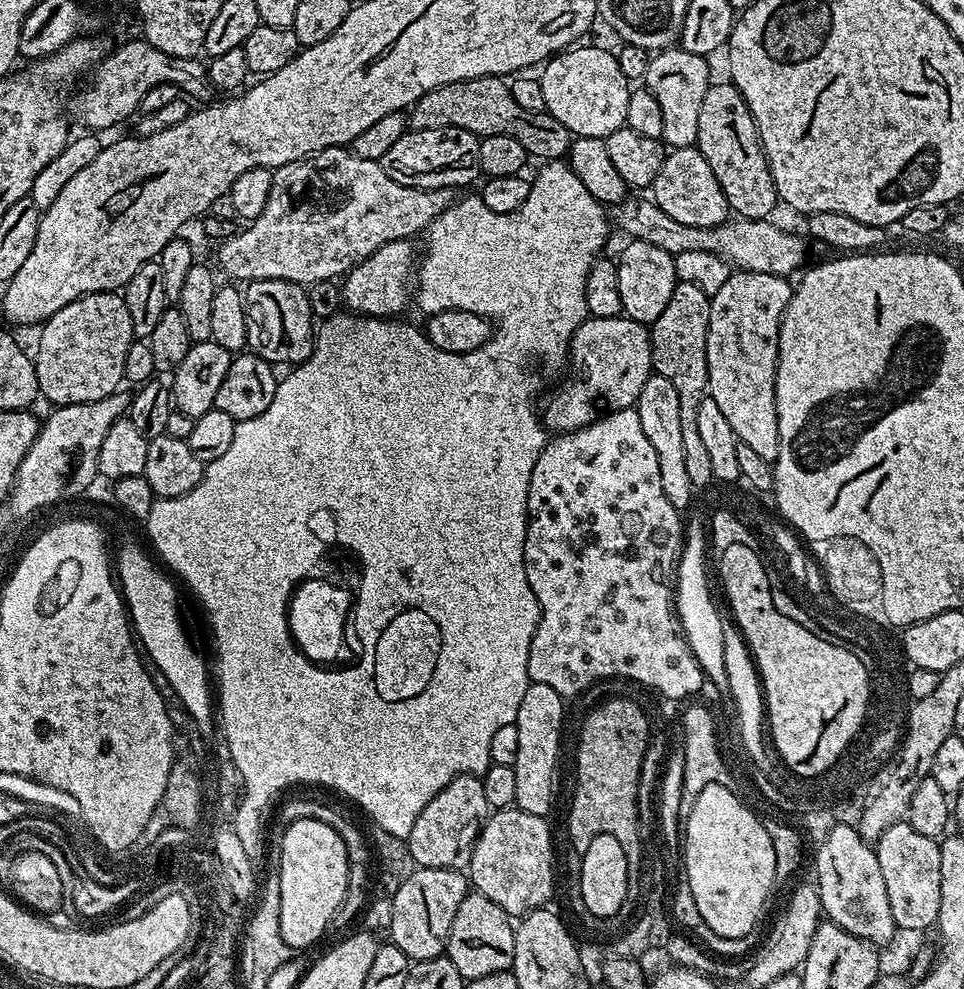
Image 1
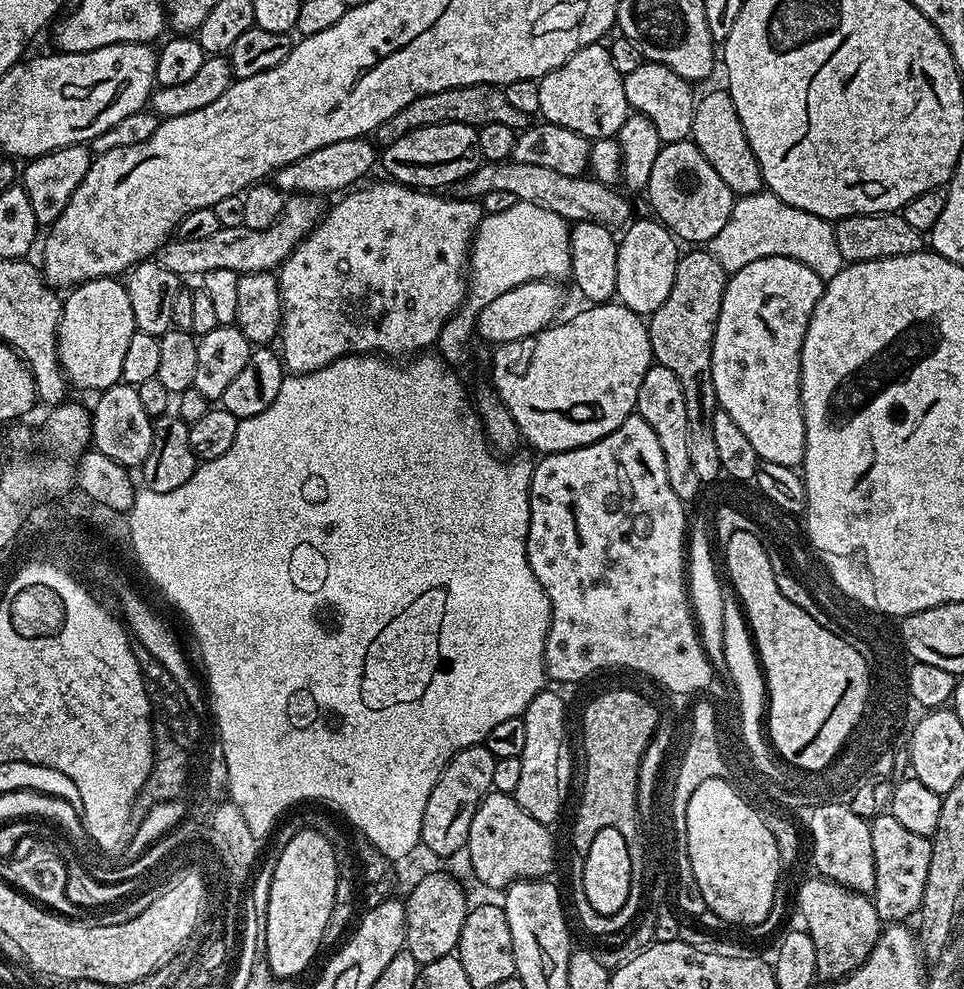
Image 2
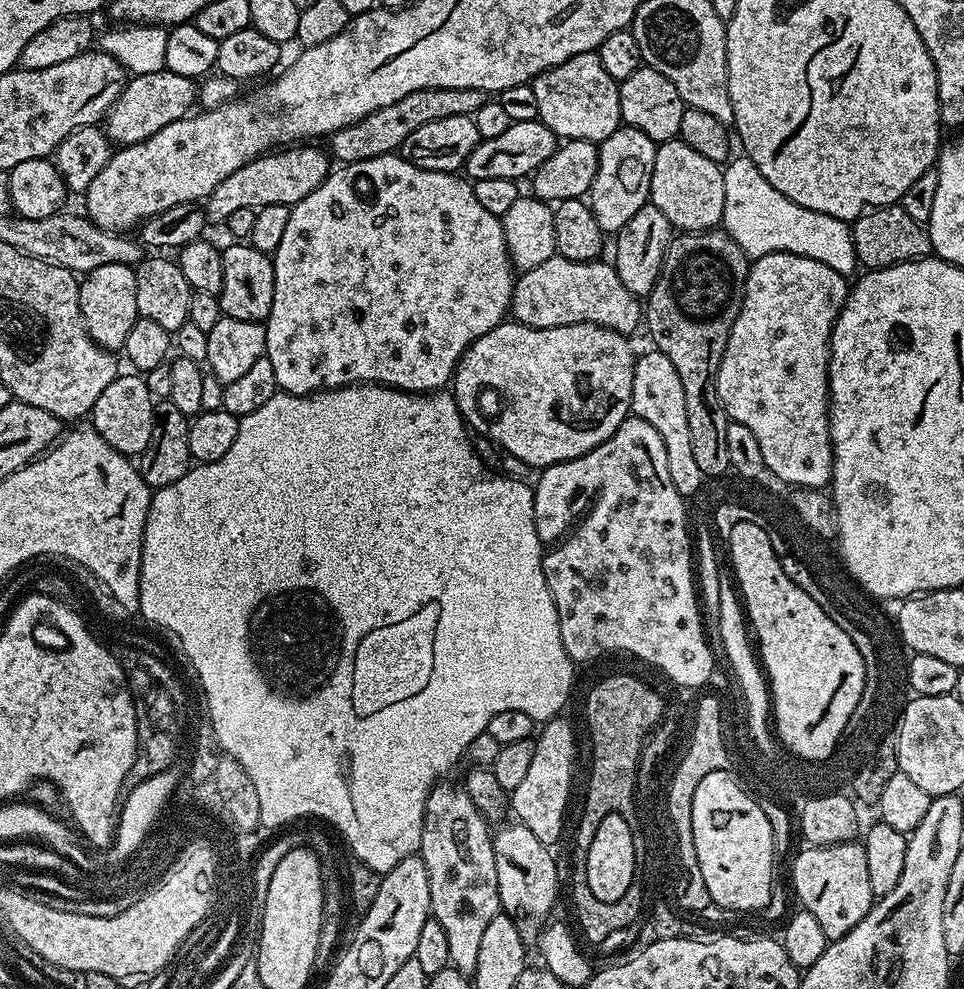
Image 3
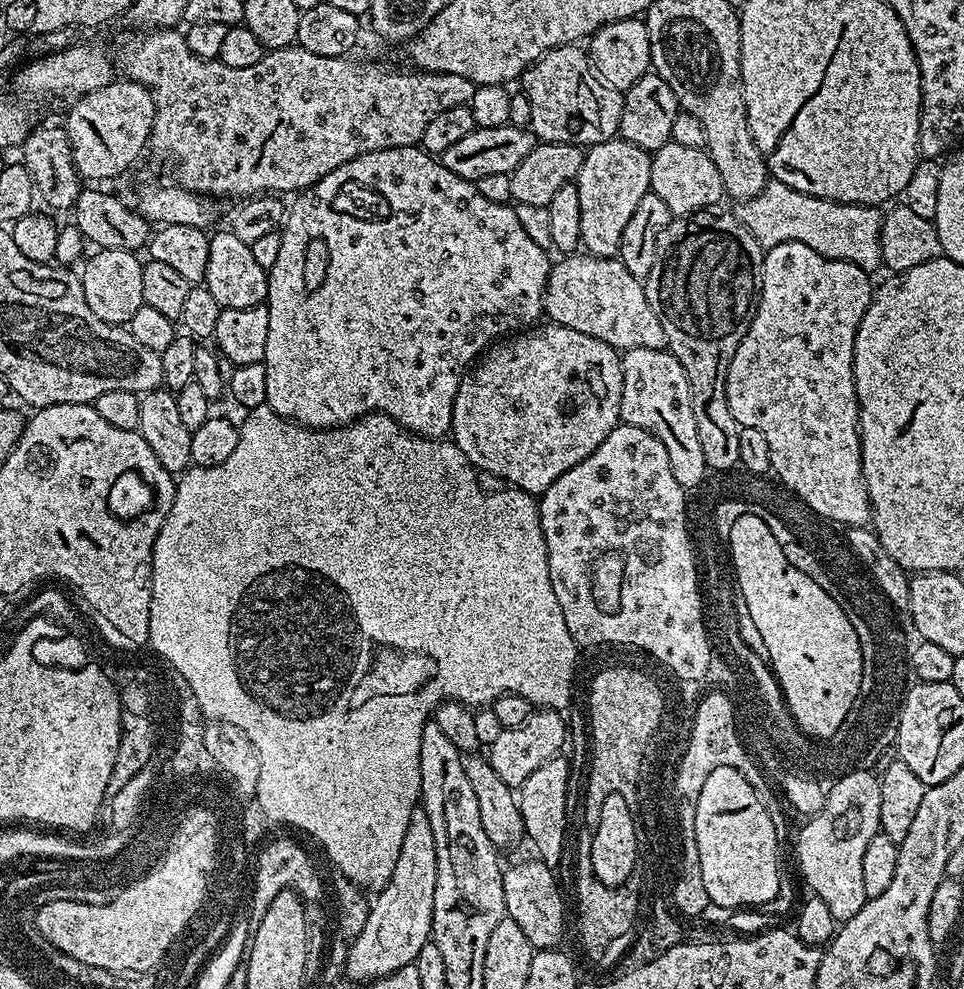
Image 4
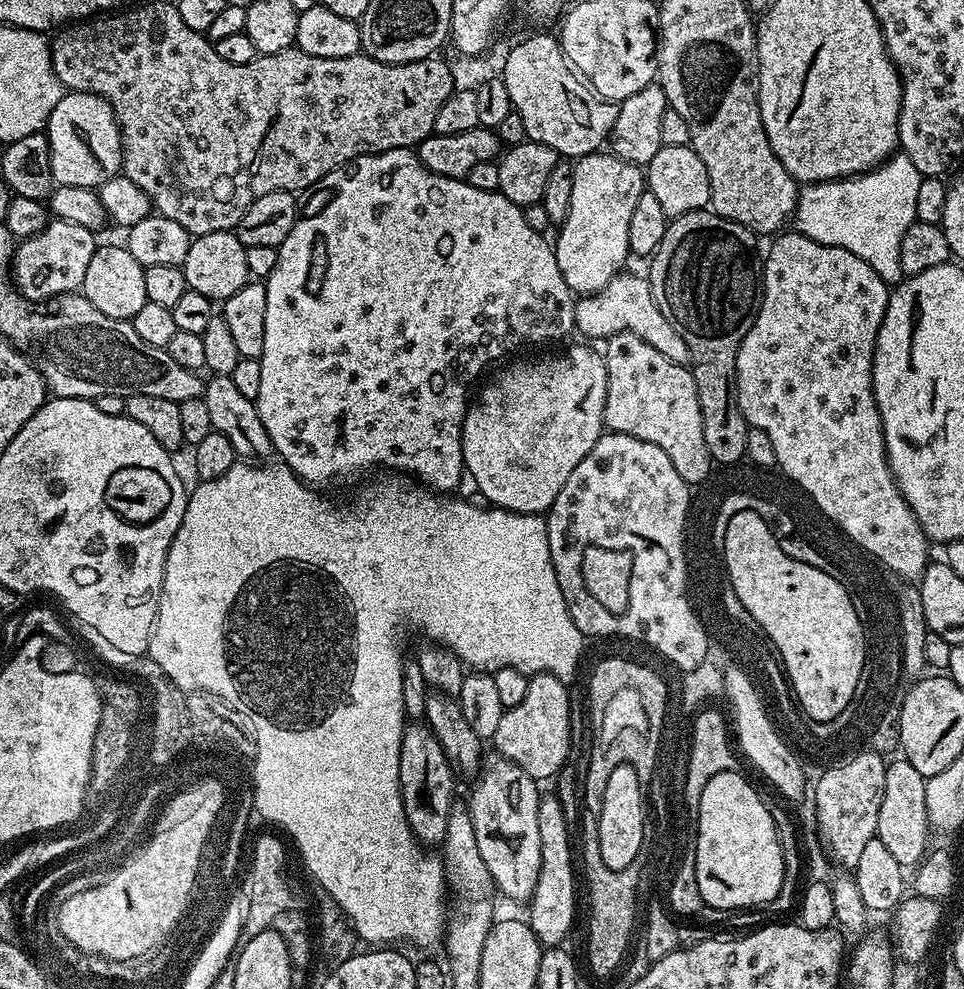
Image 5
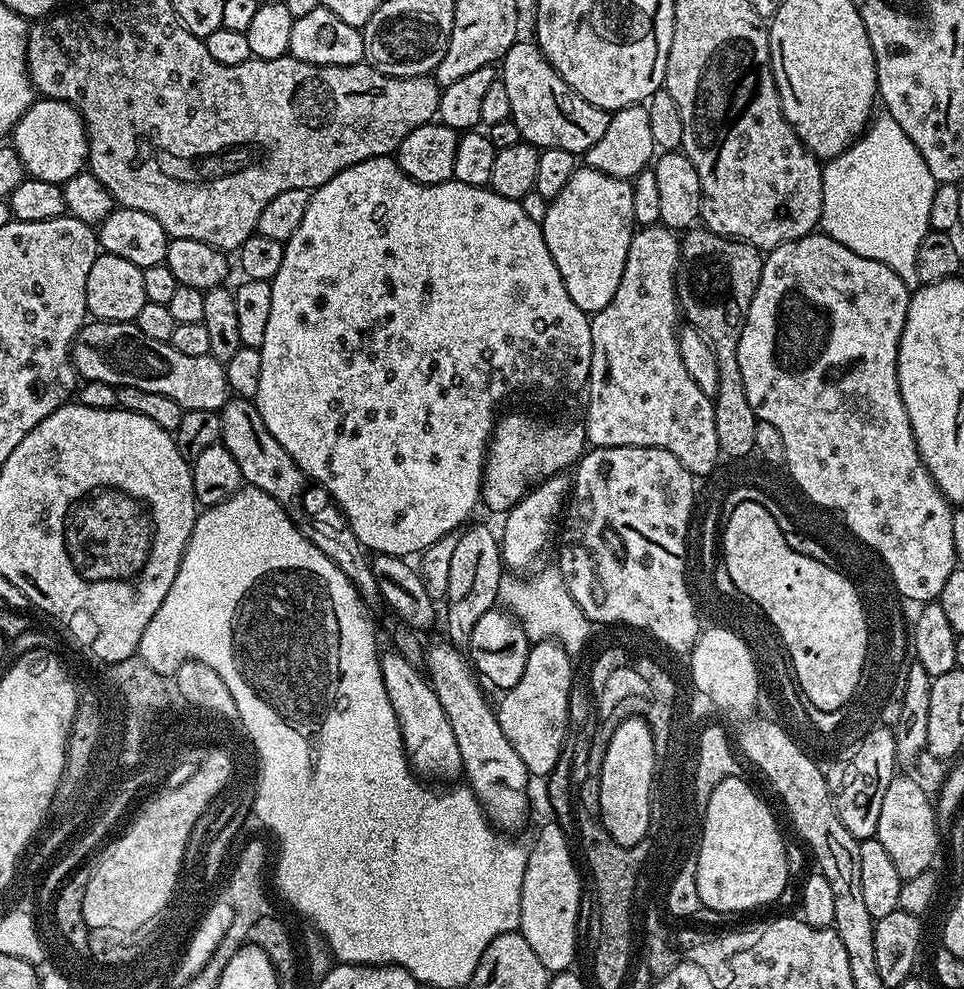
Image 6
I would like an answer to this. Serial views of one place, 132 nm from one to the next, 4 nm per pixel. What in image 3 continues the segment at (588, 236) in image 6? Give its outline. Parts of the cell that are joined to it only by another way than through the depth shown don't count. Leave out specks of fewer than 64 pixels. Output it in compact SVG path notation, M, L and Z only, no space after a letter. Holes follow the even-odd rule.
M621 126L614 130L614 134L610 134L604 140L599 141L598 147L600 150L598 154L598 174L594 174L590 203L594 218L598 218L600 229L606 234L615 234L624 229L626 222L630 222L630 218L634 218L634 214L638 214L638 210L642 210L644 204L649 203L650 178L654 170L654 154L658 144L657 141L650 139L646 134L642 134L642 130Z

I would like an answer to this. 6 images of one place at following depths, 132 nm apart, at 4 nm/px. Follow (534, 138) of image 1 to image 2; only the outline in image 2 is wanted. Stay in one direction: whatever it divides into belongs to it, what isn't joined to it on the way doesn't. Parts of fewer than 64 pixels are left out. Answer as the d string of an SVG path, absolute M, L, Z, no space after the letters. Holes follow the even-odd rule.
M471 84L461 88L451 88L450 90L438 90L434 94L426 94L422 98L414 98L398 114L386 118L375 130L374 140L381 149L389 148L402 134L410 134L410 130L418 130L422 126L438 126L446 122L458 122L477 130L490 126L491 124L501 124L510 126L517 130L528 127L530 117L522 114L510 102L506 102L506 94L503 87L495 84Z

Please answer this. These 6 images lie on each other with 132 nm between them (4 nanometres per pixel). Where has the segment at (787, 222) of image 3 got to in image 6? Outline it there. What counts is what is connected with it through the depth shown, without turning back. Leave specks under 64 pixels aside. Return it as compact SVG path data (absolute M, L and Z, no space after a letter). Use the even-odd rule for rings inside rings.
M886 114L877 115L863 134L823 169L819 223L823 235L842 242L846 250L854 250L862 258L890 266L909 290L919 288L918 246L930 231L930 206L938 182L902 126Z

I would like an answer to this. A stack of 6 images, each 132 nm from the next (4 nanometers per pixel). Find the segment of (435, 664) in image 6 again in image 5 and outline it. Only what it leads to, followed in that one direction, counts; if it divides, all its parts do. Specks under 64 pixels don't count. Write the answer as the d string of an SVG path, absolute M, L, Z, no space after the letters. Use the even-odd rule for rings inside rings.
M499 754L493 755L493 760L485 759L480 769L480 775L475 777L474 783L476 784L472 788L472 793L468 796L466 801L466 807L470 818L474 822L474 838L478 838L478 850L482 850L482 862L486 862L486 870L490 870L492 875L492 882L497 893L500 892L504 896L509 896L512 900L521 900L521 902L527 902L531 900L532 896L536 892L538 886L538 874L540 873L540 867L542 866L542 838L538 838L538 806L540 805L540 798L542 795L541 789L538 790L537 781L530 778L530 774L526 774L526 770L522 770L522 766L518 766L514 762L510 762L506 757Z

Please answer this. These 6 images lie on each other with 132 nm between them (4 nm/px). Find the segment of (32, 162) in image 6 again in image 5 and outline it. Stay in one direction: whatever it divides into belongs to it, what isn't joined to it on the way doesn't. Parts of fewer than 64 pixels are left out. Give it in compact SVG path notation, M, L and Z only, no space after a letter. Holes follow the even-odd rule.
M65 91L64 96L54 106L46 125L48 149L50 150L50 170L52 182L56 186L82 186L97 190L110 178L121 175L124 166L124 147L120 137L120 124L116 121L110 102L106 102L93 92Z

